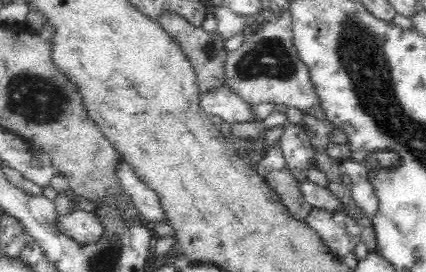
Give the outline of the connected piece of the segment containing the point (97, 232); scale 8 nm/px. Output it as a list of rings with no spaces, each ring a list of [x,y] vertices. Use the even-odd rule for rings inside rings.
[[[76,211],[58,218],[60,230],[84,245],[98,243],[106,235],[106,224],[97,214]]]

